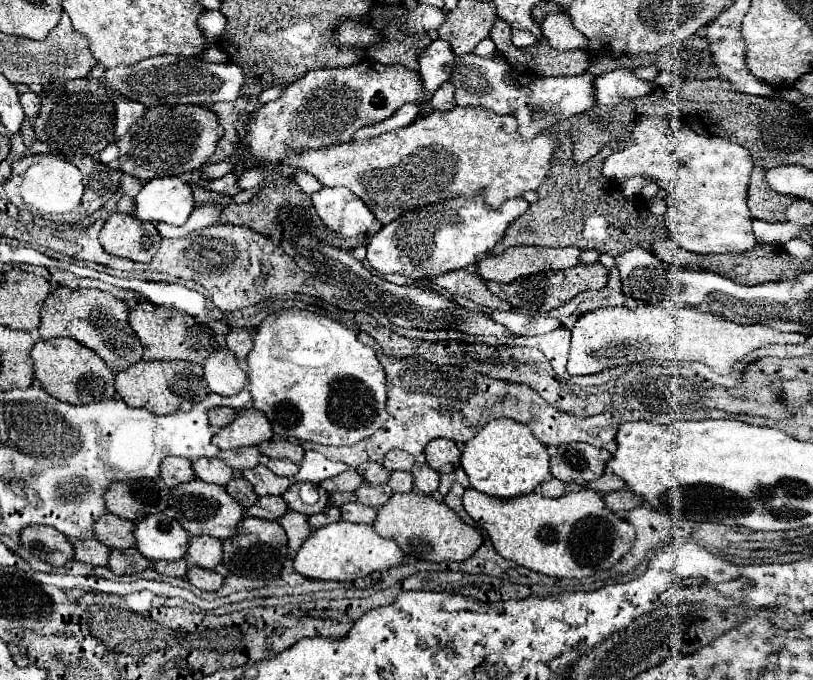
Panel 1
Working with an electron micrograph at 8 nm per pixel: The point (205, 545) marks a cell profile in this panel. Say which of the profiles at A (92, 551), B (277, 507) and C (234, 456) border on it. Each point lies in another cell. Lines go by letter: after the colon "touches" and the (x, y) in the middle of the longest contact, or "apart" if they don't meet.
A: apart
B: apart
C: apart

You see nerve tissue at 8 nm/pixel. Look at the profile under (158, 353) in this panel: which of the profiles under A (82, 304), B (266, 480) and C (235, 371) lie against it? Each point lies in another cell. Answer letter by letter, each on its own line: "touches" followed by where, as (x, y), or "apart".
A: touches (135, 333)
B: apart
C: touches (210, 355)

